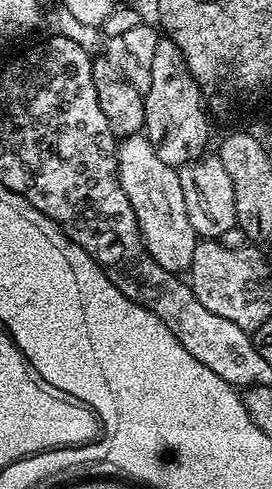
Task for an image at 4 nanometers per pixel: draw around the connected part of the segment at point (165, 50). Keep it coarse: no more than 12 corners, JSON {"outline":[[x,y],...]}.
{"outline":[[171,37],[154,52],[145,135],[180,168],[206,152],[199,84]]}

